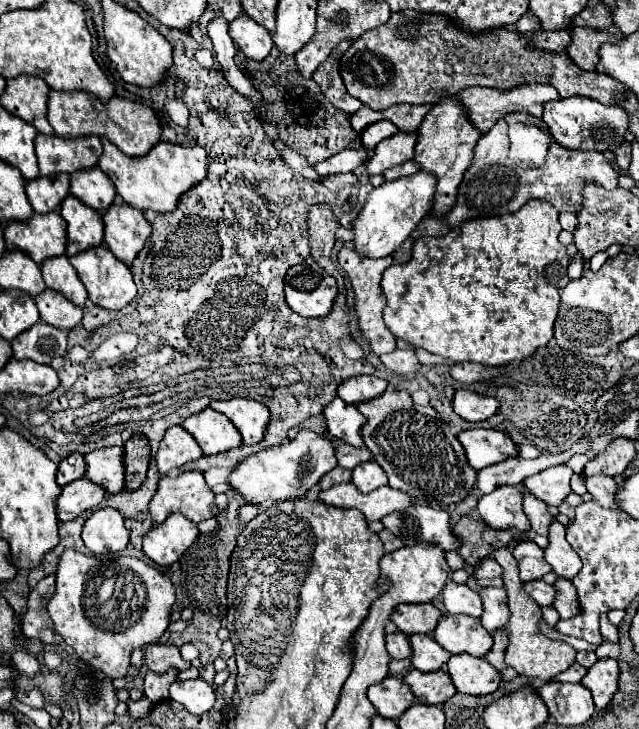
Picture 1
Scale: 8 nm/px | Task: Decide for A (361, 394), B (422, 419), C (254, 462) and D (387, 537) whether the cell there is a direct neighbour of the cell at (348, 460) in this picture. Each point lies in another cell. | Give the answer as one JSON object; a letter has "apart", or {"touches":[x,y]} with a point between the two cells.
{"A":"apart","B":{"touches":[370,451]},"C":{"touches":[335,453]},"D":"apart"}

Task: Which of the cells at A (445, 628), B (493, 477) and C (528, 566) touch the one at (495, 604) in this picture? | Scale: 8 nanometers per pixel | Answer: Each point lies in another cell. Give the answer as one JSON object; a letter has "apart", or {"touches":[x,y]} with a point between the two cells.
{"A":{"touches":[484,627]},"B":"apart","C":"apart"}

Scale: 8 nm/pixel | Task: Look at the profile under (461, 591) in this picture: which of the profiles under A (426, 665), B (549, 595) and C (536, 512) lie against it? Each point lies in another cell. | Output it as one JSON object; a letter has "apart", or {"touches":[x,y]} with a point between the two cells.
{"A":"apart","B":"apart","C":"apart"}

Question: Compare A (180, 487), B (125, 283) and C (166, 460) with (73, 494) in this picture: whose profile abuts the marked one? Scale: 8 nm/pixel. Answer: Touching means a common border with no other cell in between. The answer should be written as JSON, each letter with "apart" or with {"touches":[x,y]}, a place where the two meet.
{"A":"apart","B":"apart","C":"apart"}

